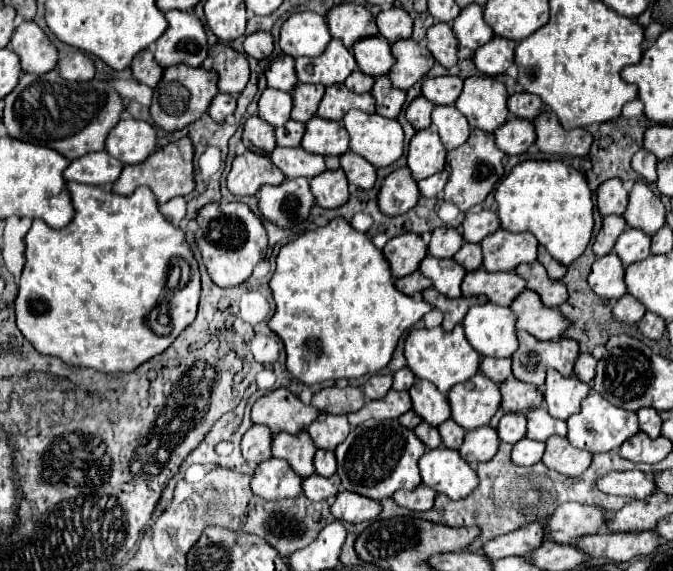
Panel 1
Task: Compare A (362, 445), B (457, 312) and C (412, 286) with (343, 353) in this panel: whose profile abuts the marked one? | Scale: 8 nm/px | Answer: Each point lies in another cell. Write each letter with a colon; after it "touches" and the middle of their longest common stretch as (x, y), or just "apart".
A: apart
B: touches (428, 302)
C: touches (401, 290)

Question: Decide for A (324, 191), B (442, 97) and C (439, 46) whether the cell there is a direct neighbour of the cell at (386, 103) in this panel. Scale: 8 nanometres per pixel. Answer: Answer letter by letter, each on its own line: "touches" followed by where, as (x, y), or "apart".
A: apart
B: apart
C: apart

